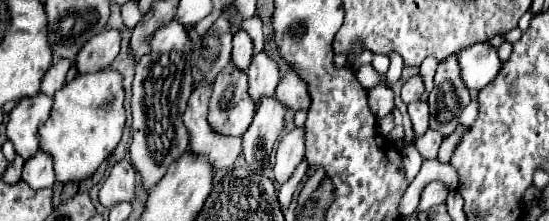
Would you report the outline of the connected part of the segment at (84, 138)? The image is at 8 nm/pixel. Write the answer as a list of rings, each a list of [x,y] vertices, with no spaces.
[[[107,67],[97,73],[77,75],[55,93],[51,117],[39,129],[41,149],[53,157],[57,181],[79,181],[97,171],[103,159],[117,147],[125,125],[125,91],[119,71]]]

